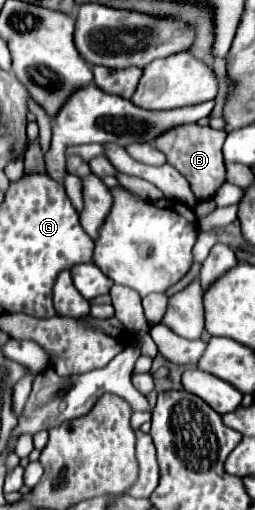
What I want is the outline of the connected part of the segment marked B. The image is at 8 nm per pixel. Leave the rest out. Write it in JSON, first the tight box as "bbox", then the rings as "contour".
{"bbox":[154,124,226,200],"contour":[[[186,124],[178,126],[178,130],[170,130],[154,142],[158,150],[162,150],[168,158],[168,164],[174,166],[188,182],[198,200],[210,200],[218,192],[218,188],[226,182],[226,166],[222,158],[222,144],[226,140],[224,130],[214,130],[210,126]]]}

